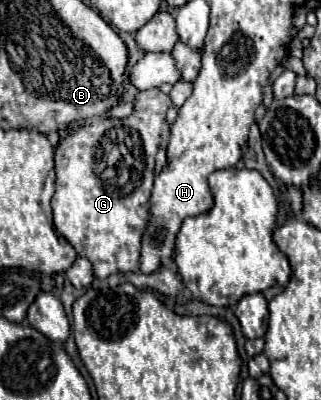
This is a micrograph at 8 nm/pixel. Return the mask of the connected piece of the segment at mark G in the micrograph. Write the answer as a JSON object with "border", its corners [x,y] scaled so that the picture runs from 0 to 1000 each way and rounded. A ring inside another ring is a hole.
{"border":[[[495,220],[445,225],[421,240],[421,270],[389,295],[290,300],[271,315],[227,325],[202,355],[171,375],[171,485],[159,495],[165,555],[190,590],[240,625],[246,640],[283,650],[296,690],[327,695],[358,680],[433,680],[433,635],[445,575],[464,560],[464,490],[477,470],[477,420],[495,355],[526,340],[514,280],[526,240]]]}

